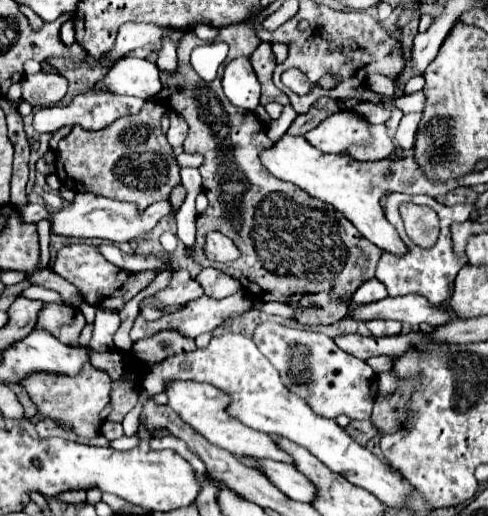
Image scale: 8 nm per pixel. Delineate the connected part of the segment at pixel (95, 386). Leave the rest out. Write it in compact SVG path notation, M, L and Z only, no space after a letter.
M92 364L82 366L76 376L62 374L32 374L22 380L28 396L38 406L36 418L50 418L54 422L70 424L78 436L94 438L98 434L98 420L104 408L110 404L110 376L104 370L94 368Z

